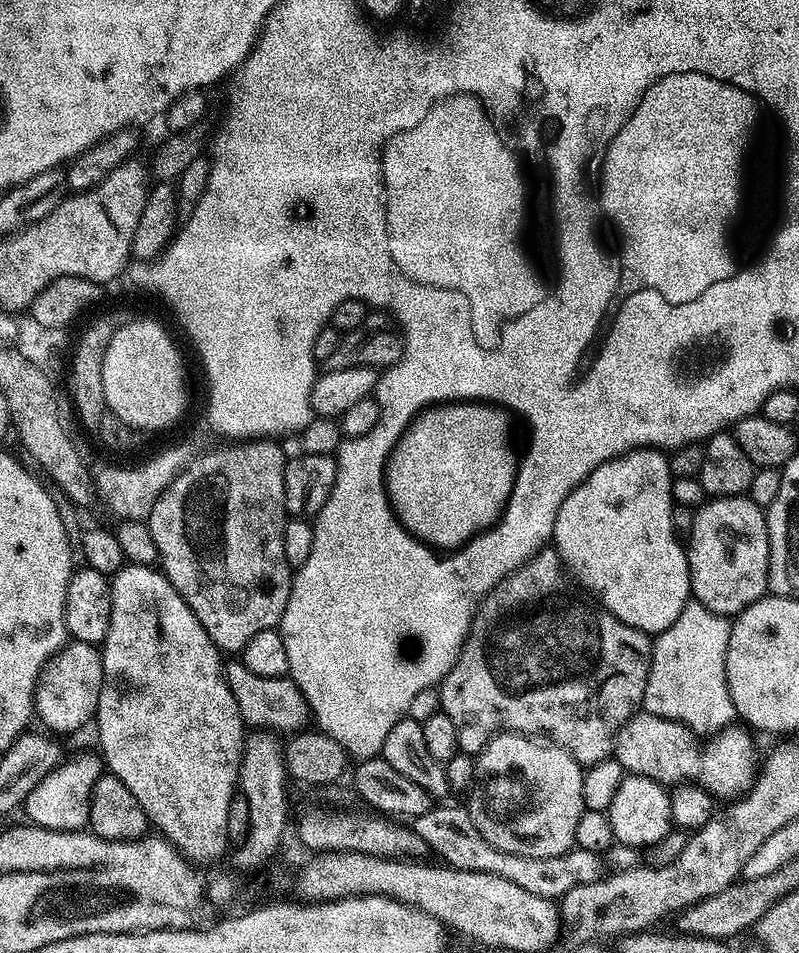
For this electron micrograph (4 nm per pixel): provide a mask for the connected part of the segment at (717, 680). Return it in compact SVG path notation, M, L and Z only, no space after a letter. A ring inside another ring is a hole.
M694 598L652 642L650 678L646 678L643 711L686 727L697 737L723 732L737 719L726 682L726 646L732 620L702 606Z

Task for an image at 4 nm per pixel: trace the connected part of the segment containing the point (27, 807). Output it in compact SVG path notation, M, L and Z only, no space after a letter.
M93 754L88 758L80 758L76 762L68 764L62 762L59 767L24 799L22 812L29 816L31 823L38 828L49 828L59 832L74 832L83 829L88 822L90 814L90 794L94 790L94 782L102 775L102 760L99 755Z

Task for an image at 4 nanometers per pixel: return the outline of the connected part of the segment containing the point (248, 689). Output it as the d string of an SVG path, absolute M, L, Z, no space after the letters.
M239 659L223 665L224 681L234 694L234 702L238 702L238 714L242 714L245 725L252 730L271 730L277 734L295 734L305 727L310 719L306 698L298 690L298 686L288 676L278 678L262 678L262 674L254 674Z

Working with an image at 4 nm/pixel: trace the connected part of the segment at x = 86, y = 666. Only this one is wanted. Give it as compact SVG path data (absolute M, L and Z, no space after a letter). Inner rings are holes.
M81 640L65 643L56 655L48 660L47 667L36 684L36 707L38 720L49 733L76 732L83 724L91 725L96 715L98 694L104 685L104 657L101 649Z

